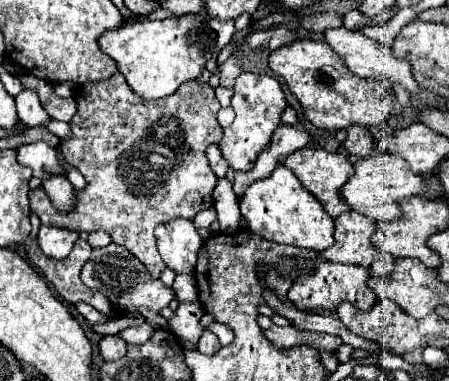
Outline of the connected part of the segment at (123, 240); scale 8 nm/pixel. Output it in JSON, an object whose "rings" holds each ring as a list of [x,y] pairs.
{"rings":[[[117,72],[107,80],[77,86],[75,102],[77,114],[69,122],[71,134],[69,138],[59,142],[59,152],[67,162],[71,162],[71,166],[83,172],[87,188],[83,192],[77,192],[77,206],[71,214],[57,212],[49,204],[49,198],[43,190],[31,190],[31,212],[37,214],[41,224],[47,226],[61,226],[77,232],[109,232],[115,244],[127,248],[135,258],[143,262],[143,266],[149,270],[153,278],[159,278],[159,274],[165,270],[165,264],[161,264],[153,230],[159,224],[171,222],[173,218],[193,218],[197,212],[213,206],[211,194],[217,186],[217,176],[211,172],[207,164],[205,148],[209,144],[219,142],[223,136],[223,128],[217,124],[215,118],[221,106],[213,94],[213,88],[209,82],[189,80],[175,94],[147,102],[139,96],[133,96],[131,88]]]}

